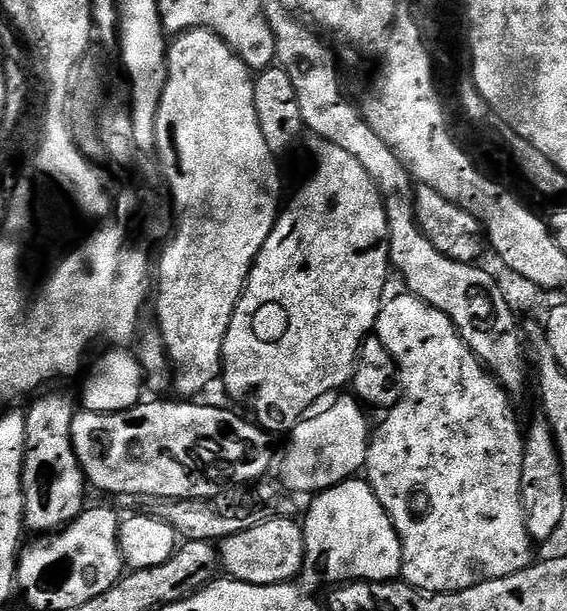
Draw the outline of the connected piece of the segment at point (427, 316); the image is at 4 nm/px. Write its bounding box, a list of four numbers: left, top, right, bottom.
[364,292,535,594]

